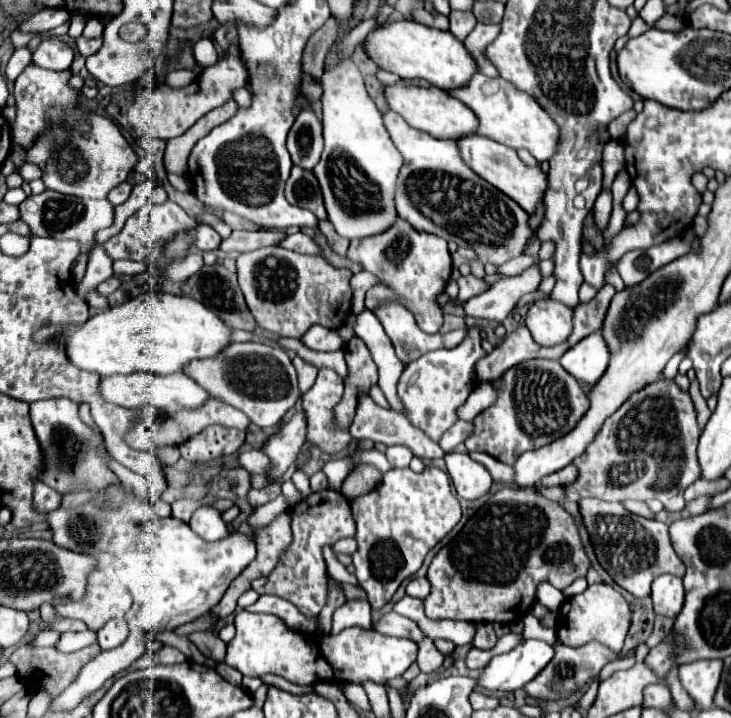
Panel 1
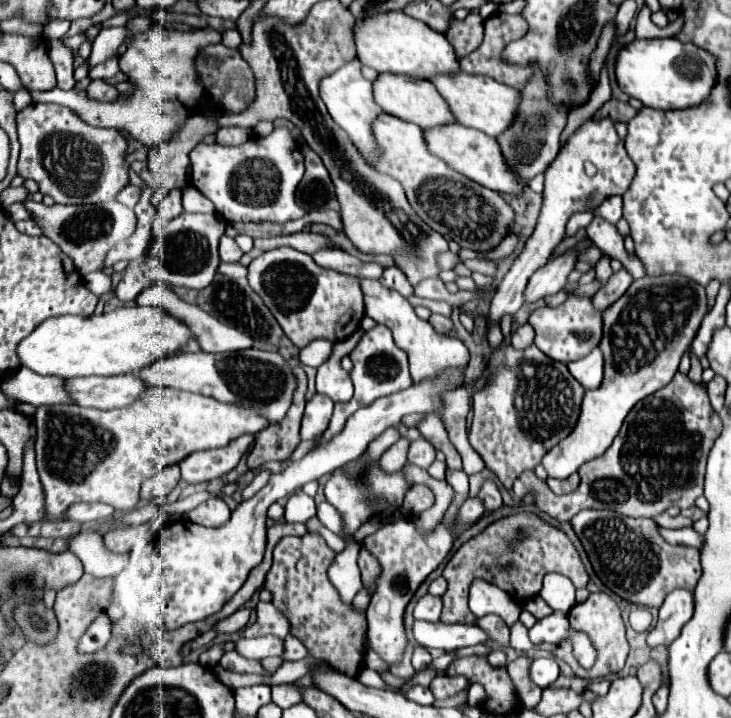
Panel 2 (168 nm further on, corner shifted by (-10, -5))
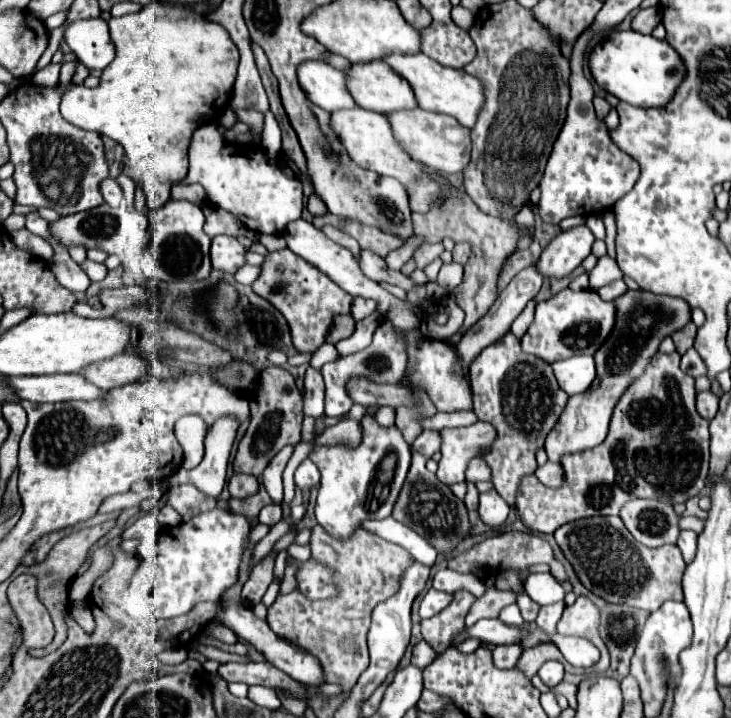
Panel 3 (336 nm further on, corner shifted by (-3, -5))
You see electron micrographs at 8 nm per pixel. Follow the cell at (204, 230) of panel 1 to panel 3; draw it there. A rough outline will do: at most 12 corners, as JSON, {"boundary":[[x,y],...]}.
{"boundary":[[219,235],[211,241],[211,265],[235,273],[247,249],[239,239]]}

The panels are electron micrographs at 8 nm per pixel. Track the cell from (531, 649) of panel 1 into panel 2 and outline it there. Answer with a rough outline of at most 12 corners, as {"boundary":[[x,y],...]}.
{"boundary":[[538,657],[530,679],[546,689],[558,679],[554,657]]}

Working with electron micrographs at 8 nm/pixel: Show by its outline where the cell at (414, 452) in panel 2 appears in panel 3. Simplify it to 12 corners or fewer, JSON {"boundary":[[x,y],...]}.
{"boundary":[[425,429],[413,443],[425,457],[441,447],[439,431]]}

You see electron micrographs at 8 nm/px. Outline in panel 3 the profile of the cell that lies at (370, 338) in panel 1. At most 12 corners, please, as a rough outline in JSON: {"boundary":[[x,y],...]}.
{"boundary":[[477,421],[441,431],[437,477],[465,481],[471,459],[495,443],[495,427]]}

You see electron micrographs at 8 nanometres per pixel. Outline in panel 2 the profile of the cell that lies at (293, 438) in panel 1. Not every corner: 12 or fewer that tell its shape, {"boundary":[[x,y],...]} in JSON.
{"boundary":[[318,393],[306,403],[302,441],[326,431],[334,403]]}

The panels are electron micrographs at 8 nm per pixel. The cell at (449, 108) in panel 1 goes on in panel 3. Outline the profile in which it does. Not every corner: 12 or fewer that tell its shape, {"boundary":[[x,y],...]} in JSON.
{"boundary":[[383,61],[345,73],[355,103],[383,115],[415,109],[409,83]]}

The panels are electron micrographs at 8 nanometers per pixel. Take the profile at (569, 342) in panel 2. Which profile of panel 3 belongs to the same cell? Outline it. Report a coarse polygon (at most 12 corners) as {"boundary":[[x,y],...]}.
{"boundary":[[591,289],[537,303],[521,349],[547,363],[595,355],[615,325]]}

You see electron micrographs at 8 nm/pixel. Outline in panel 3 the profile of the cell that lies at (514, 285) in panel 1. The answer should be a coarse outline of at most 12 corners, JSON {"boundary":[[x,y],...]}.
{"boundary":[[587,225],[559,233],[537,263],[545,277],[569,275],[591,253]]}

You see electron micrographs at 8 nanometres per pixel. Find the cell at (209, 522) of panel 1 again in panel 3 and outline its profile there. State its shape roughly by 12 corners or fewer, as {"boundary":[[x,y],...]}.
{"boundary":[[221,417],[205,439],[205,457],[179,469],[171,485],[189,483],[209,497],[225,485],[239,421]]}

